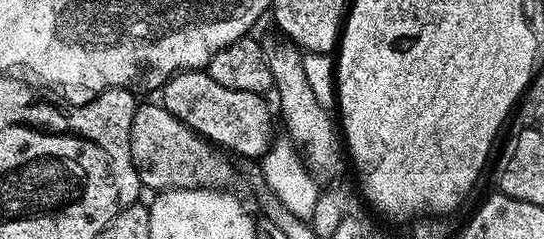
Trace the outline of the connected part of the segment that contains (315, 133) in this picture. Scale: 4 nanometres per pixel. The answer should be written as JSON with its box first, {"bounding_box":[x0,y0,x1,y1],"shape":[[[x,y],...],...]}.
{"bounding_box":[263,40,342,172],"shape":[[[288,40],[281,41],[270,46],[269,44],[265,45],[263,50],[268,60],[274,92],[278,94],[280,114],[291,138],[289,138],[289,141],[301,150],[307,165],[311,169],[334,172],[340,164],[340,152],[342,153],[335,123],[333,126],[323,108],[325,105],[321,102],[321,99],[315,96],[311,85],[308,84],[304,73],[303,53],[292,42]]]}

